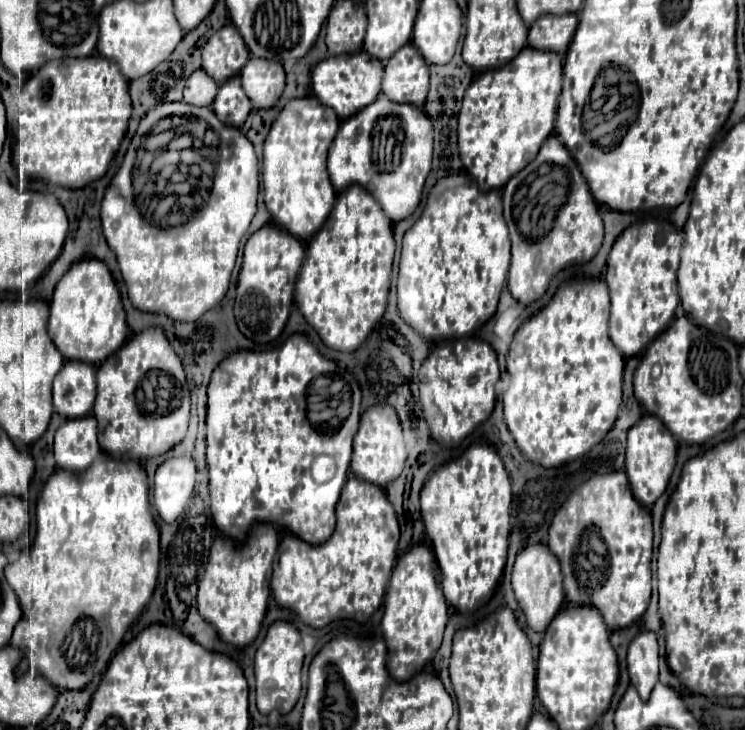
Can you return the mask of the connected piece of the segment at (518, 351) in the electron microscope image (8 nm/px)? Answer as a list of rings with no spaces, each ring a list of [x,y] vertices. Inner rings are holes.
[[[583,279],[563,283],[555,297],[515,333],[507,355],[507,373],[511,385],[503,397],[505,423],[519,451],[533,463],[551,469],[571,463],[589,453],[613,427],[621,407],[623,357],[607,333],[609,327],[609,291],[603,279]]]

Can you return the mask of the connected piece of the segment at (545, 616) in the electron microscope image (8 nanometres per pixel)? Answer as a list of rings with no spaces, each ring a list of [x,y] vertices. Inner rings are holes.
[[[529,545],[519,551],[513,567],[513,593],[527,619],[527,627],[537,633],[545,633],[547,625],[563,607],[563,575],[559,569],[557,557],[547,549],[547,545]]]

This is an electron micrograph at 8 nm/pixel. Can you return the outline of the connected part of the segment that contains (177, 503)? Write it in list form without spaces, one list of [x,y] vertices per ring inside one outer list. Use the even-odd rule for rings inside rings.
[[[189,457],[165,461],[155,473],[153,503],[165,523],[173,523],[187,507],[195,485],[195,463]]]

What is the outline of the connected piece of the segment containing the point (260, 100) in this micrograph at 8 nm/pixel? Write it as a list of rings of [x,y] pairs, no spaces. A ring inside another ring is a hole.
[[[249,59],[241,71],[243,89],[255,109],[271,109],[285,87],[285,71],[275,61]]]

